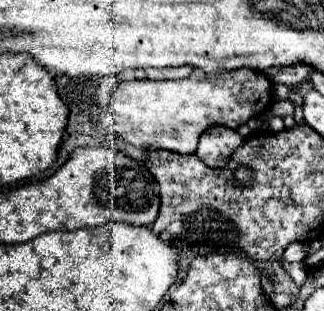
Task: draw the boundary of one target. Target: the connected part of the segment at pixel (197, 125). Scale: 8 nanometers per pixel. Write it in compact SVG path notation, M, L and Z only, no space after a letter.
M194 69L190 77L176 81L134 79L118 83L110 97L110 107L102 115L102 125L122 141L142 149L168 149L194 153L198 137L212 125L236 129L250 117L262 113L270 103L270 81L254 69L236 69L228 75L208 75Z

